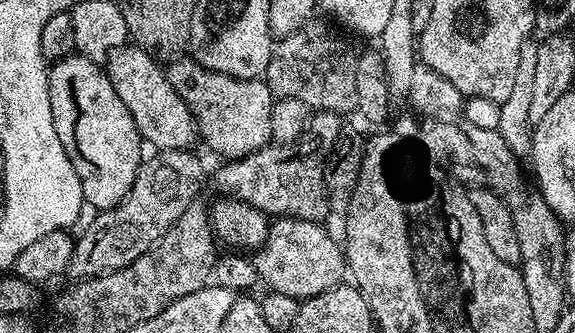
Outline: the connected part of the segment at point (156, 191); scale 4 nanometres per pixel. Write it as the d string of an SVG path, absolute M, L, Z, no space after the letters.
M165 149L151 154L152 157L149 160L148 158L143 160L135 175L134 183L123 200L114 208L97 212L94 215L96 217L85 229L82 237L75 240L71 261L67 268L69 275L74 276L74 279L83 280L113 273L115 270L129 266L135 259L140 258L153 245L156 245L163 238L166 231L182 216L183 211L186 211L186 208L194 203L195 197L193 196L198 191L202 171L202 165L194 154L195 152L191 150Z

